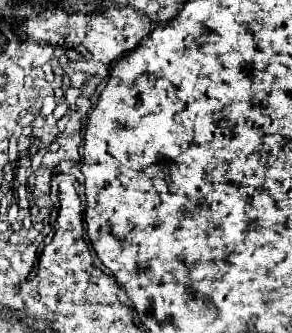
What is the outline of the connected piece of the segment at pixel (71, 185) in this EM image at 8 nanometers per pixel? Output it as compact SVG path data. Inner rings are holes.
M65 174L65 180L59 180L59 193L63 210L83 210L77 188L82 187L71 174Z

